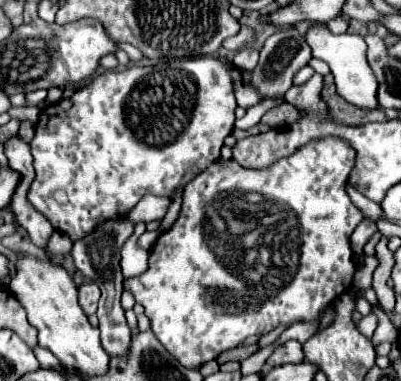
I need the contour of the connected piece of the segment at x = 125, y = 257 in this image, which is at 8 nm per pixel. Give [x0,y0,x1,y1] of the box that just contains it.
[120,232,148,278]

